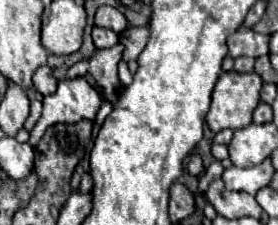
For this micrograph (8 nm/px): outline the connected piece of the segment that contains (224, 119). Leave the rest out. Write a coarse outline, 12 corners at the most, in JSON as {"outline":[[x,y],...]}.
{"outline":[[222,72],[206,114],[210,130],[252,124],[262,78]]}

